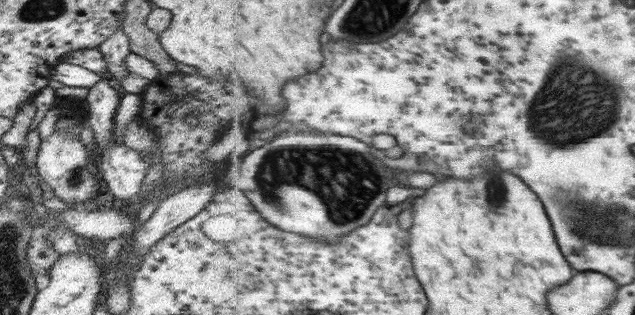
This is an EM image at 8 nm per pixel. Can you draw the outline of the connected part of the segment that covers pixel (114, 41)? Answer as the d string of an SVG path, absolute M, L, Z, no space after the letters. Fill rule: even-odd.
M118 27L103 43L96 47L106 63L105 75L115 81L122 81L130 71L124 64L124 59L129 55L128 37Z

